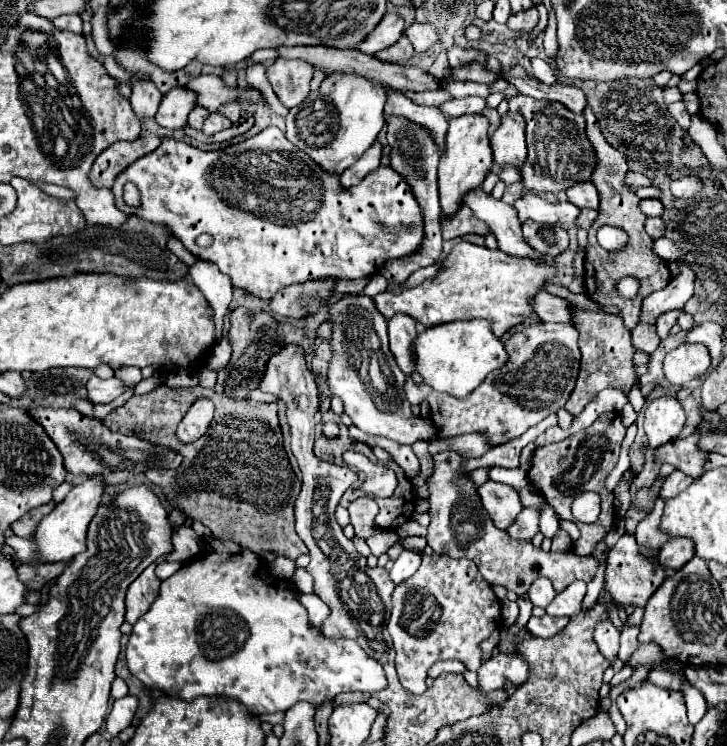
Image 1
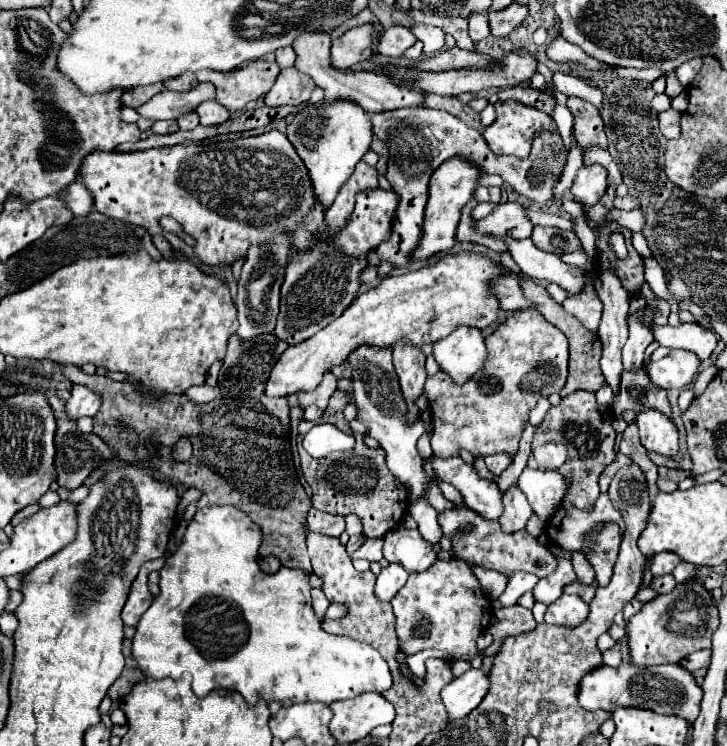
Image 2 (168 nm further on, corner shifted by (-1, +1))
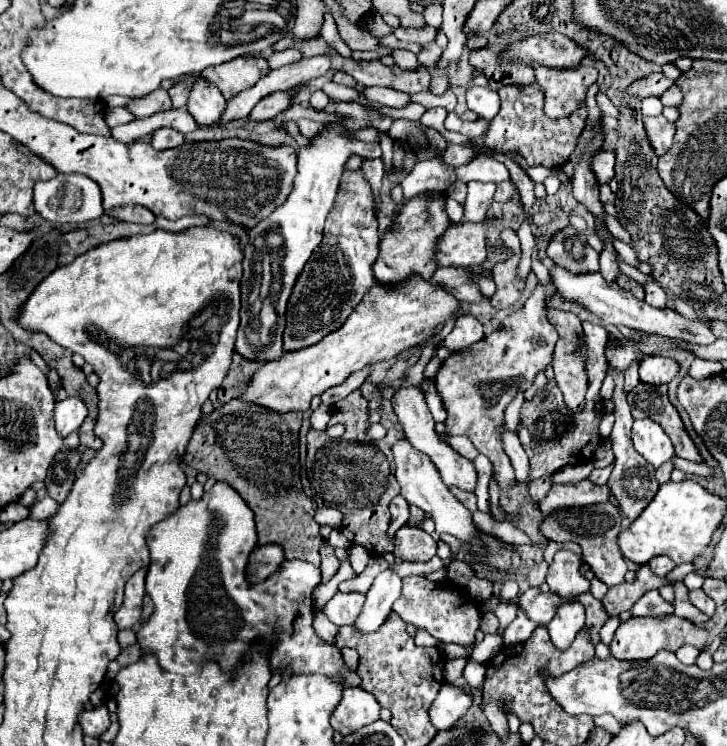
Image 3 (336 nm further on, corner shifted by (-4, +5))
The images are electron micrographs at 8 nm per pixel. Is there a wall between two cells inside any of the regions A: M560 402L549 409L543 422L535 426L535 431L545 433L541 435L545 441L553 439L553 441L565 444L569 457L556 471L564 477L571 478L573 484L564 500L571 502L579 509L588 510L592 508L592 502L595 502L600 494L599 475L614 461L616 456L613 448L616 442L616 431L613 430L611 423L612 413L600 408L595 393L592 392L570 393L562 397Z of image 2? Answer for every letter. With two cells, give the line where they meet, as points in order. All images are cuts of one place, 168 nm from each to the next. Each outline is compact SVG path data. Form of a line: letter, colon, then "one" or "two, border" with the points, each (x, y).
A: one

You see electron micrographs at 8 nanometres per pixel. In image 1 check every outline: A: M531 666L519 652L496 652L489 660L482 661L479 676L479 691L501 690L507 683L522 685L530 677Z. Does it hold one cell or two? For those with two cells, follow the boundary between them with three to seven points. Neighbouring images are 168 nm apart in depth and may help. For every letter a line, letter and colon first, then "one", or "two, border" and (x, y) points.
A: one

